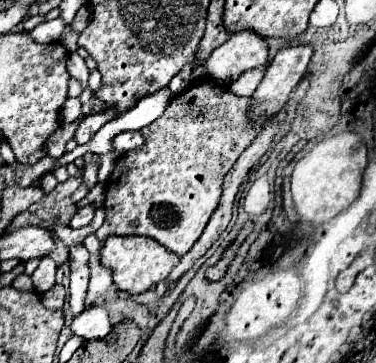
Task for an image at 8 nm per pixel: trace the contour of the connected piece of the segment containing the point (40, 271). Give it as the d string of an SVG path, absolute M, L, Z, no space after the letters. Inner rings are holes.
M49 256L41 258L39 266L31 275L33 287L37 292L46 292L55 285L57 268L57 264Z

